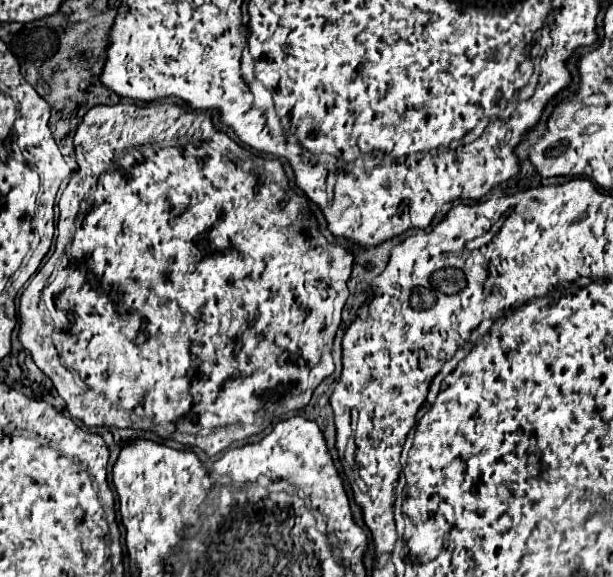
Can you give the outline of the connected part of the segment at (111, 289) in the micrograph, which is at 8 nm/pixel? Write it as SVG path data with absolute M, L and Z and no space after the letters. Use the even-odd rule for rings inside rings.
M175 103L95 105L83 117L83 123L75 133L75 155L79 171L71 177L59 199L61 215L57 223L55 251L31 279L19 305L19 341L33 355L35 365L51 377L57 393L67 403L71 417L81 419L87 427L149 429L163 439L175 439L191 447L195 445L207 455L215 455L229 447L225 445L225 439L221 439L221 427L233 423L245 425L243 429L233 429L233 441L241 441L265 429L275 415L285 415L287 411L305 407L321 379L335 370L331 347L342 321L342 311L337 311L337 307L343 305L349 295L347 279L351 275L353 255L345 247L339 247L339 267L331 269L335 245L319 233L317 219L307 211L307 201L295 193L287 195L289 185L285 177L279 175L279 161L261 159L249 153L249 149L217 131L209 113L189 111ZM141 239L149 239L149 247L137 245Z

